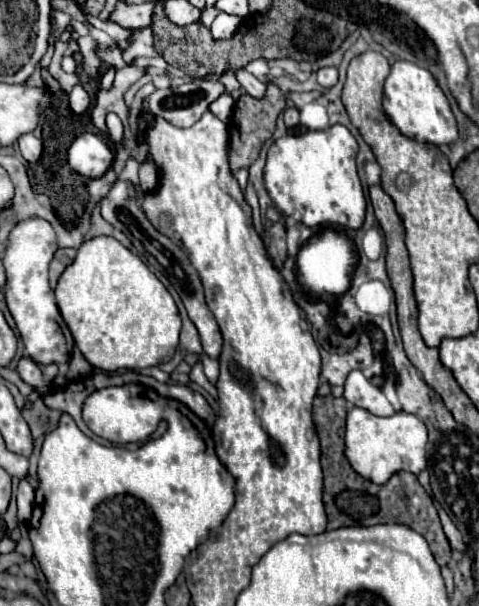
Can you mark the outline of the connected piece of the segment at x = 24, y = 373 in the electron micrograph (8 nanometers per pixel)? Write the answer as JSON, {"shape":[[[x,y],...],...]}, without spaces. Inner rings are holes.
{"shape":[[[28,356],[20,358],[20,362],[18,362],[18,368],[16,368],[16,370],[18,370],[20,378],[22,378],[26,384],[30,384],[36,392],[40,392],[40,394],[50,392],[50,386],[44,382],[42,372],[40,372],[40,368],[38,368],[38,364],[36,364],[36,362],[32,362]]]}

